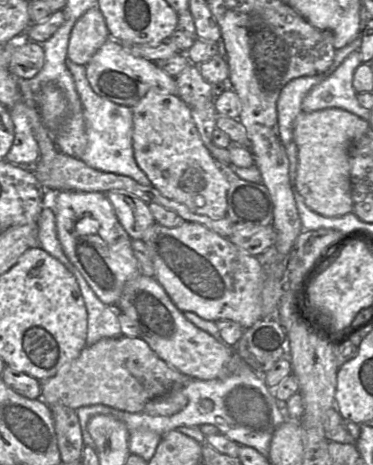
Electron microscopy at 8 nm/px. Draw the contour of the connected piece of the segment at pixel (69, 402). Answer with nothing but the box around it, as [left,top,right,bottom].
[40,335,193,413]

